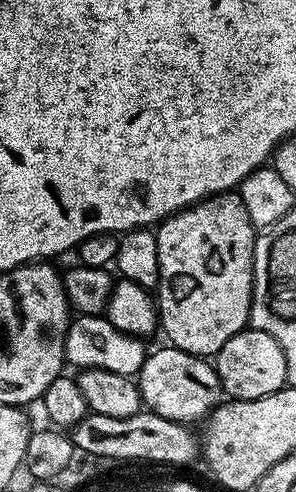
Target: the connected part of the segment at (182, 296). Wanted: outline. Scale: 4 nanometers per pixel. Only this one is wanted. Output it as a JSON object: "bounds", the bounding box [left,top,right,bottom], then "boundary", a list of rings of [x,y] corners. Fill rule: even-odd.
{"bounds":[155,191,255,358],"boundary":[[[236,191],[208,196],[181,212],[174,212],[155,228],[159,274],[155,299],[159,328],[170,345],[187,354],[206,358],[216,357],[217,352],[235,334],[245,331],[249,324],[249,311],[253,301],[253,242],[255,229],[247,218],[247,206],[243,206]]]}

